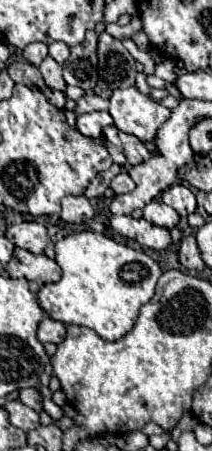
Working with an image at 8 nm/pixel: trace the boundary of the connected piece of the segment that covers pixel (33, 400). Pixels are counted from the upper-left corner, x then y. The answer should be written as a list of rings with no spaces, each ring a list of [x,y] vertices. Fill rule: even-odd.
[[[28,387],[28,389],[22,389],[20,391],[20,401],[28,407],[32,407],[34,411],[42,411],[42,397],[40,397],[40,391],[34,389],[34,387]]]

